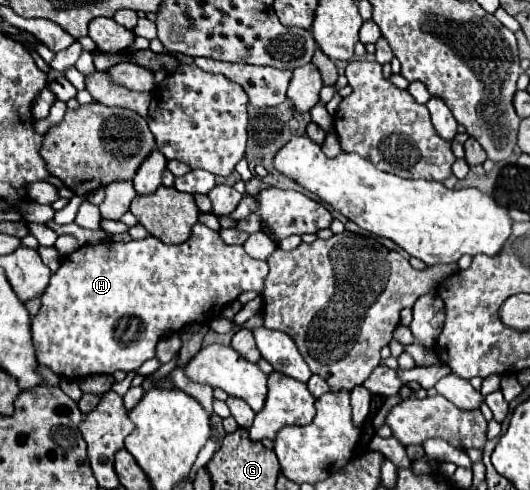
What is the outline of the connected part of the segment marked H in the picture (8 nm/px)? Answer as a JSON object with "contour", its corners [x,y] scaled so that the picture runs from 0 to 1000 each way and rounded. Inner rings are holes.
{"contour":[[[368,457],[364,482],[345,498],[308,498],[281,482],[240,498],[198,490],[153,502],[119,531],[77,600],[77,629],[58,653],[58,669],[66,669],[70,735],[130,776],[153,776],[168,763],[213,763],[221,755],[251,759],[292,727],[292,706],[304,686],[338,678],[349,661],[398,657],[428,620],[447,612],[455,596],[492,596],[504,559],[504,535],[481,535],[458,502],[425,498],[409,473],[383,465],[383,457]]]}

